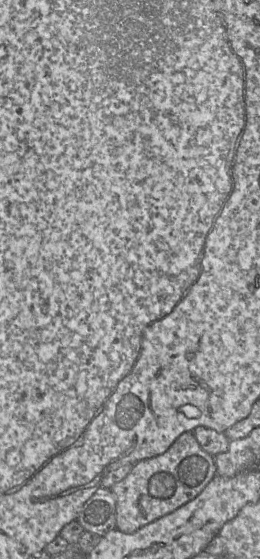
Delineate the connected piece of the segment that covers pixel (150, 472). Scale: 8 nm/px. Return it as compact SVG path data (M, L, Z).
M193 432L182 433L166 452L137 462L123 480L110 488L116 500L116 529L132 534L141 527L175 511L196 498L216 474L214 456L200 446Z

